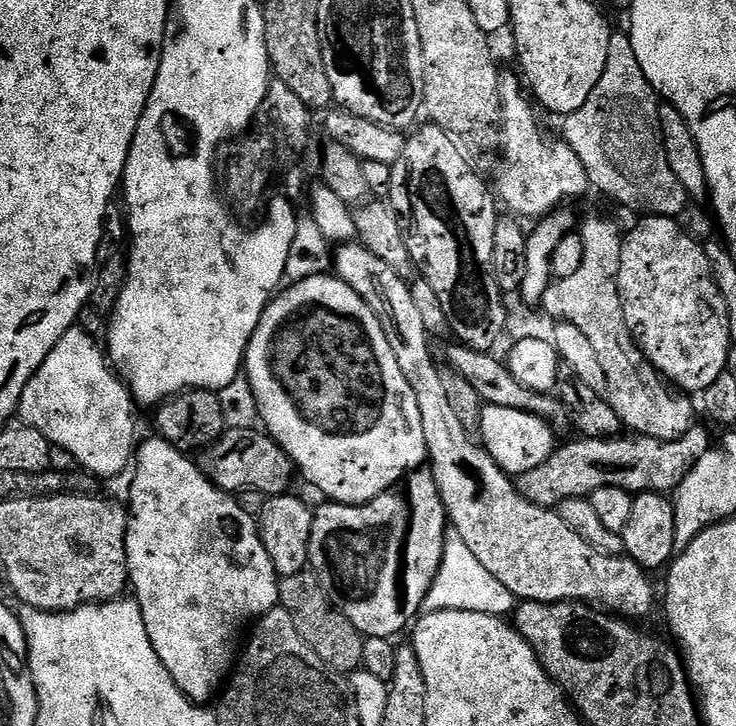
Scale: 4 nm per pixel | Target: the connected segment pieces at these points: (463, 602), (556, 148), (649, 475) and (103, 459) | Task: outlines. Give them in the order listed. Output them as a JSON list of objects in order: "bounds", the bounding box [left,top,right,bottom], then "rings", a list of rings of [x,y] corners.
[{"bounds":[422,529,516,618],"rings":[[[449,529],[444,540],[442,566],[439,567],[439,572],[423,600],[422,610],[427,613],[456,609],[470,613],[489,613],[502,618],[511,615],[515,608],[516,599],[513,592],[507,590],[502,582],[475,558],[456,529]]]},{"bounds":[494,75,590,218],"rings":[[[505,75],[500,81],[498,144],[500,140],[504,147],[504,157],[500,160],[496,184],[494,180],[494,192],[499,203],[509,208],[505,208],[509,213],[520,218],[539,218],[557,211],[563,205],[560,204],[563,200],[572,200],[584,191],[589,191],[590,185],[586,170],[572,147],[560,138],[548,140],[547,134],[540,129],[537,109],[526,95],[521,81],[517,80]]]},{"bounds":[518,427,709,510],"rings":[[[692,427],[680,440],[655,440],[635,434],[621,434],[599,440],[575,438],[569,444],[561,443],[550,454],[550,458],[542,462],[542,466],[526,470],[526,474],[518,477],[518,487],[530,502],[553,510],[559,509],[560,504],[570,498],[587,498],[594,490],[602,490],[602,486],[618,486],[633,494],[672,494],[684,481],[686,474],[690,474],[698,458],[702,458],[702,454],[709,450],[709,429],[704,428]]]},{"bounds":[18,327,138,478],"rings":[[[74,327],[58,338],[58,346],[50,350],[46,362],[42,362],[40,369],[30,378],[26,390],[22,390],[18,416],[23,423],[38,429],[55,447],[70,450],[83,471],[105,478],[118,475],[127,464],[129,467],[133,463],[134,449],[138,444],[135,410],[132,393],[110,367],[101,345],[80,327]]]}]

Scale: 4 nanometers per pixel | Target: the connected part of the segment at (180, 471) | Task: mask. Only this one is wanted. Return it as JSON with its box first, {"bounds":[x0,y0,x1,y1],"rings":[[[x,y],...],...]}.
{"bounds":[126,438,280,706],"rings":[[[153,438],[143,444],[144,441],[139,445],[138,455],[134,460],[136,477],[132,480],[132,504],[130,503],[128,533],[126,534],[130,588],[131,591],[136,591],[133,592],[134,598],[142,610],[142,618],[146,622],[146,634],[150,638],[158,658],[162,658],[162,666],[166,666],[166,670],[170,670],[170,678],[174,678],[178,690],[182,690],[182,694],[187,700],[192,701],[193,704],[204,706],[209,703],[207,700],[212,695],[214,695],[213,697],[217,695],[218,689],[229,679],[230,673],[237,663],[238,653],[242,648],[242,637],[245,635],[246,629],[257,618],[265,616],[270,609],[279,605],[280,580],[274,570],[274,562],[270,562],[270,554],[266,554],[266,546],[262,546],[260,541],[257,521],[250,514],[246,514],[246,510],[242,510],[242,506],[238,506],[235,495],[216,487],[207,475],[200,471],[199,463],[195,459],[189,458],[174,446],[170,446],[170,442]]]}

